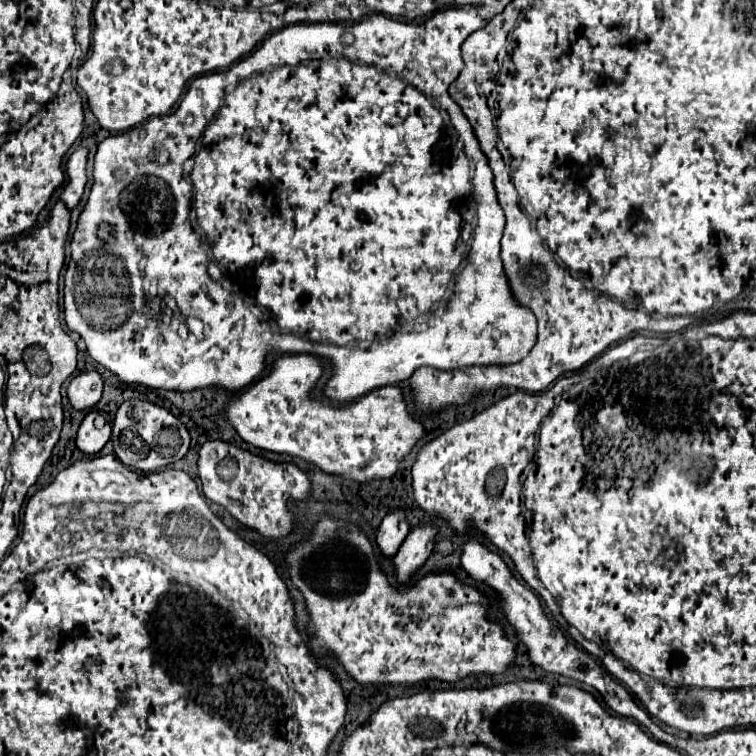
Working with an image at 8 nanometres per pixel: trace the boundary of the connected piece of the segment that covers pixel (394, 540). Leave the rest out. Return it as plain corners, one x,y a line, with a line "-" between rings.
395,508
383,518
381,528
377,532
377,544
385,556
395,556
407,534
409,534
407,512
405,508

